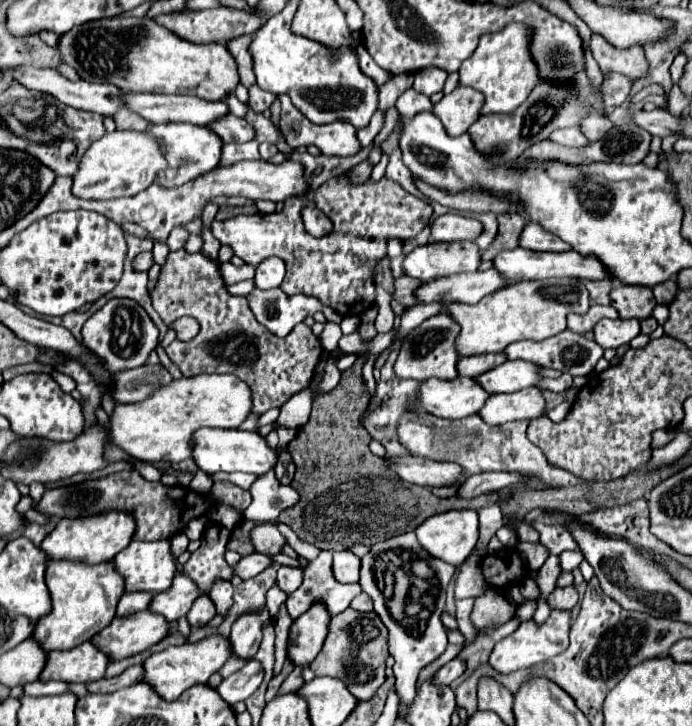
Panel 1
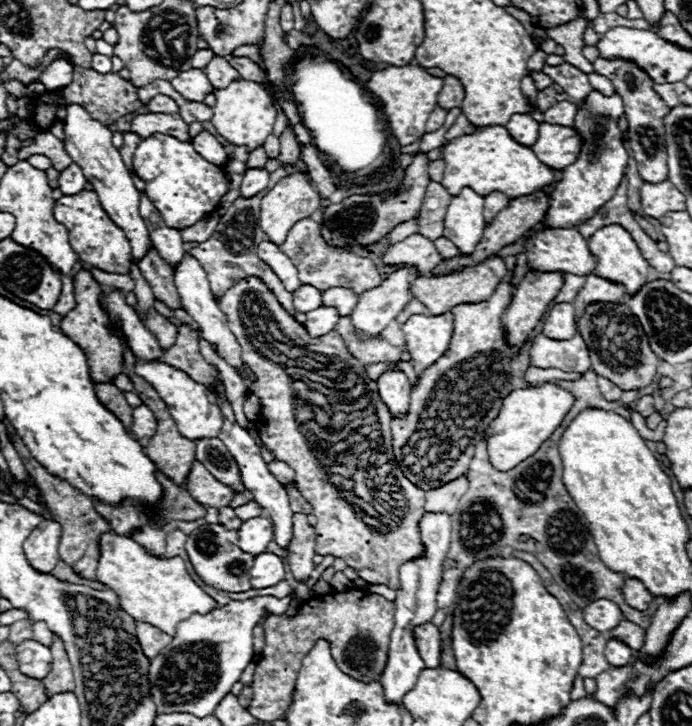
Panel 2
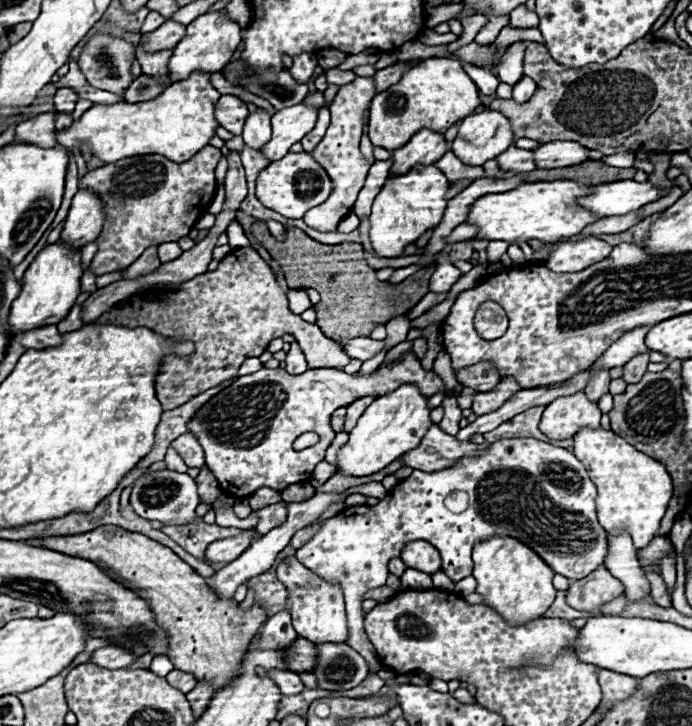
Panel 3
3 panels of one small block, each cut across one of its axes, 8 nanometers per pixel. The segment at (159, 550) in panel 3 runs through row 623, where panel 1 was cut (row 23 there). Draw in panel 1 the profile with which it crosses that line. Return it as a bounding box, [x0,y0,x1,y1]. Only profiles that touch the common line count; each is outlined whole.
[154,8,264,44]

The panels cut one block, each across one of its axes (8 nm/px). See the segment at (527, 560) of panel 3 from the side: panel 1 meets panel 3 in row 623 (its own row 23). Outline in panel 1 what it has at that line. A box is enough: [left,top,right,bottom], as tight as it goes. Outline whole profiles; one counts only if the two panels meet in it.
[460,22,540,114]

